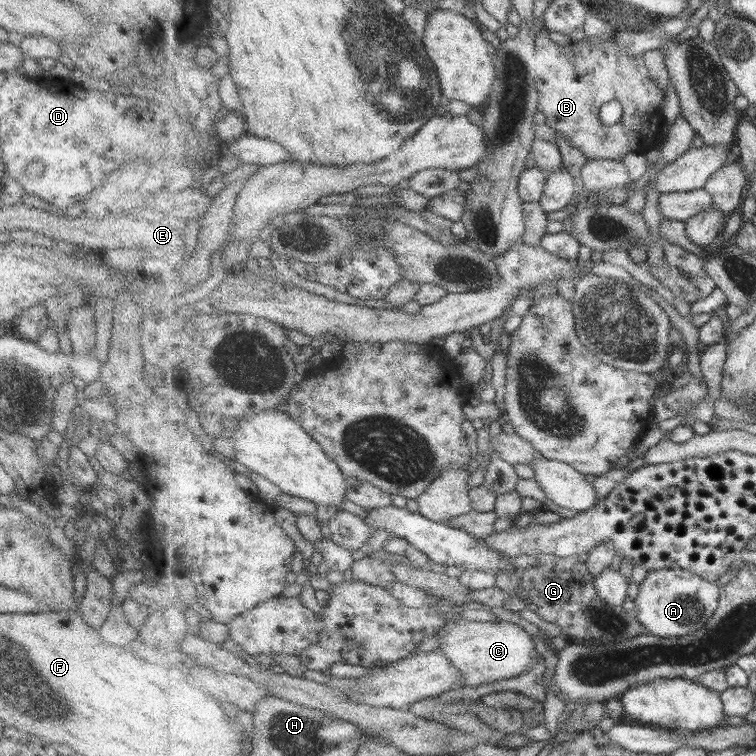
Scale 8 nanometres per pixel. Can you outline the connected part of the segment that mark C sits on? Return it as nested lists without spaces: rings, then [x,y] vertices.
[[[469,617],[459,622],[449,622],[436,634],[440,638],[438,651],[450,660],[450,663],[462,674],[463,686],[497,685],[507,678],[518,676],[529,670],[535,662],[535,643],[521,626],[502,621],[491,620],[476,622]]]

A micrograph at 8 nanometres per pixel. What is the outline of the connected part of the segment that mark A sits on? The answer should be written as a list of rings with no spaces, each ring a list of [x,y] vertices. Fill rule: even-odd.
[[[687,570],[651,571],[639,585],[638,595],[633,600],[637,618],[647,628],[646,632],[660,637],[676,637],[704,630],[709,619],[720,607],[721,587],[715,581],[705,580]]]

